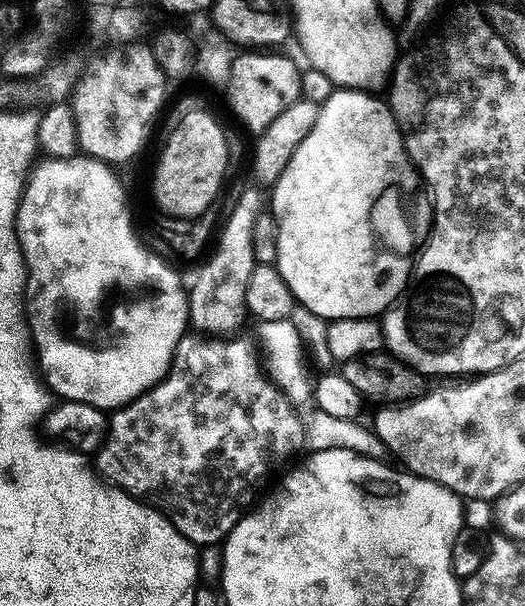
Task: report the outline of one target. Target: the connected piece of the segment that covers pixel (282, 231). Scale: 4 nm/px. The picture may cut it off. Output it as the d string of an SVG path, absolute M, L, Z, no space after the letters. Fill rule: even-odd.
M335 88L330 92L327 99L322 99L313 128L309 128L305 140L297 144L293 156L289 156L289 164L285 164L270 191L271 214L275 217L273 265L298 305L299 302L303 306L310 304L312 290L324 318L375 318L382 315L383 308L391 302L390 296L383 294L379 287L385 276L375 274L375 262L394 258L387 254L387 238L391 238L391 242L395 242L399 234L413 238L413 226L403 226L407 218L395 218L399 206L409 206L409 202L399 202L399 186L395 186L395 182L399 182L403 174L399 174L395 166L412 166L411 159L407 157L403 135L391 115L391 107L384 99L382 102L366 90ZM371 210L387 210L387 214L379 214L379 222L375 222Z

